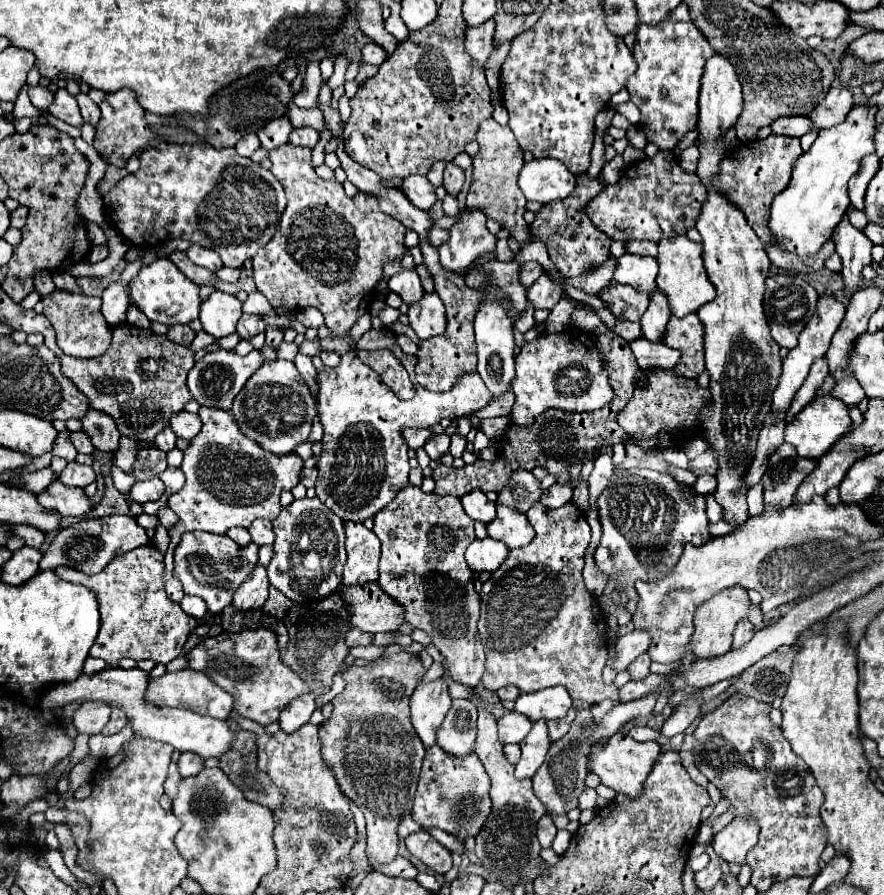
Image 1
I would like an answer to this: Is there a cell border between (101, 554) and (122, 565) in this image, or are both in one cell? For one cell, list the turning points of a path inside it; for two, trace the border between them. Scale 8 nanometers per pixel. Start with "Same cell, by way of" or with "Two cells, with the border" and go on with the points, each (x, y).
Two cells, with the border (55, 571), (59, 566), (68, 566), (88, 575), (98, 574), (118, 555), (126, 554), (129, 550), (134, 550), (151, 542)

